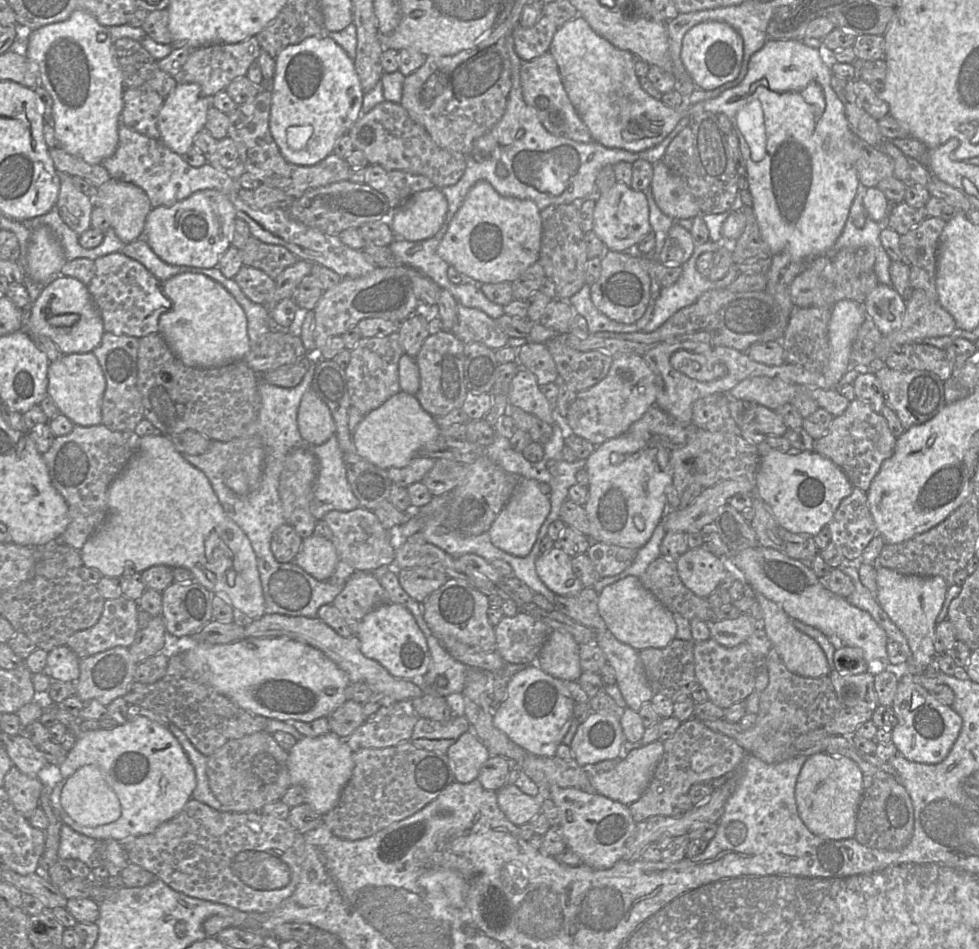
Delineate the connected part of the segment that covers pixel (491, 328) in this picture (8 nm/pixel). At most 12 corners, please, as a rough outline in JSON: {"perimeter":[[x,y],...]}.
{"perimeter":[[457,303],[450,330],[498,350],[509,336],[483,311]]}

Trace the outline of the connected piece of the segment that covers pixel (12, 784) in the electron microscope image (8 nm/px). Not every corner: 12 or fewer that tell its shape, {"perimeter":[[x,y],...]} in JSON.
{"perimeter":[[14,766],[3,785],[26,818],[39,807],[43,787]]}

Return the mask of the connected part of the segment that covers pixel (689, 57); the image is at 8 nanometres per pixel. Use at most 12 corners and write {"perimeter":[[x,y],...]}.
{"perimeter":[[707,21],[684,35],[681,60],[696,86],[738,77],[743,39]]}

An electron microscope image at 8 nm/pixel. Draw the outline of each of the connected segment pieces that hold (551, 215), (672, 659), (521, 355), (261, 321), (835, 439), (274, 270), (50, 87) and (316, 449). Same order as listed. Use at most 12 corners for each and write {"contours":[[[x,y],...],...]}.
{"contours":[[[577,203],[540,211],[538,262],[568,301],[589,259]],[[694,641],[639,651],[653,694],[673,702],[698,684]],[[528,342],[517,349],[520,367],[539,385],[558,377],[545,343]],[[217,268],[193,269],[221,284],[247,317],[250,346],[275,329],[269,309],[251,301],[233,279]],[[855,398],[813,451],[867,493],[897,438]],[[252,236],[243,266],[273,280],[299,260],[285,247]],[[76,10],[30,31],[59,147],[118,145],[125,88],[108,28]],[[336,436],[307,446],[318,461],[310,510],[360,507],[347,478]]]}

